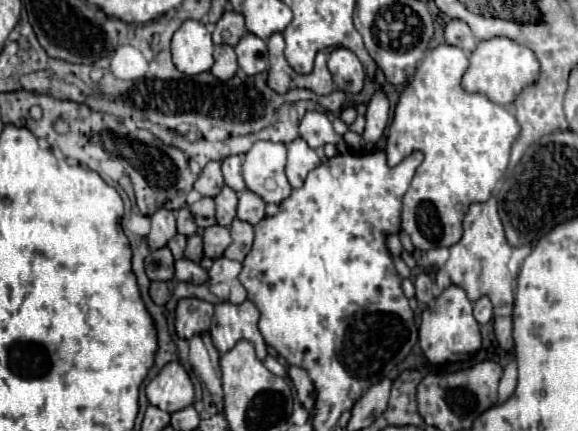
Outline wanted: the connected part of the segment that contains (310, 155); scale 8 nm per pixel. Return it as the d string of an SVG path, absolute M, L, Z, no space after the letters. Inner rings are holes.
M301 137L287 145L287 167L285 175L291 187L301 187L307 173L321 165L321 159L315 149L311 149Z

